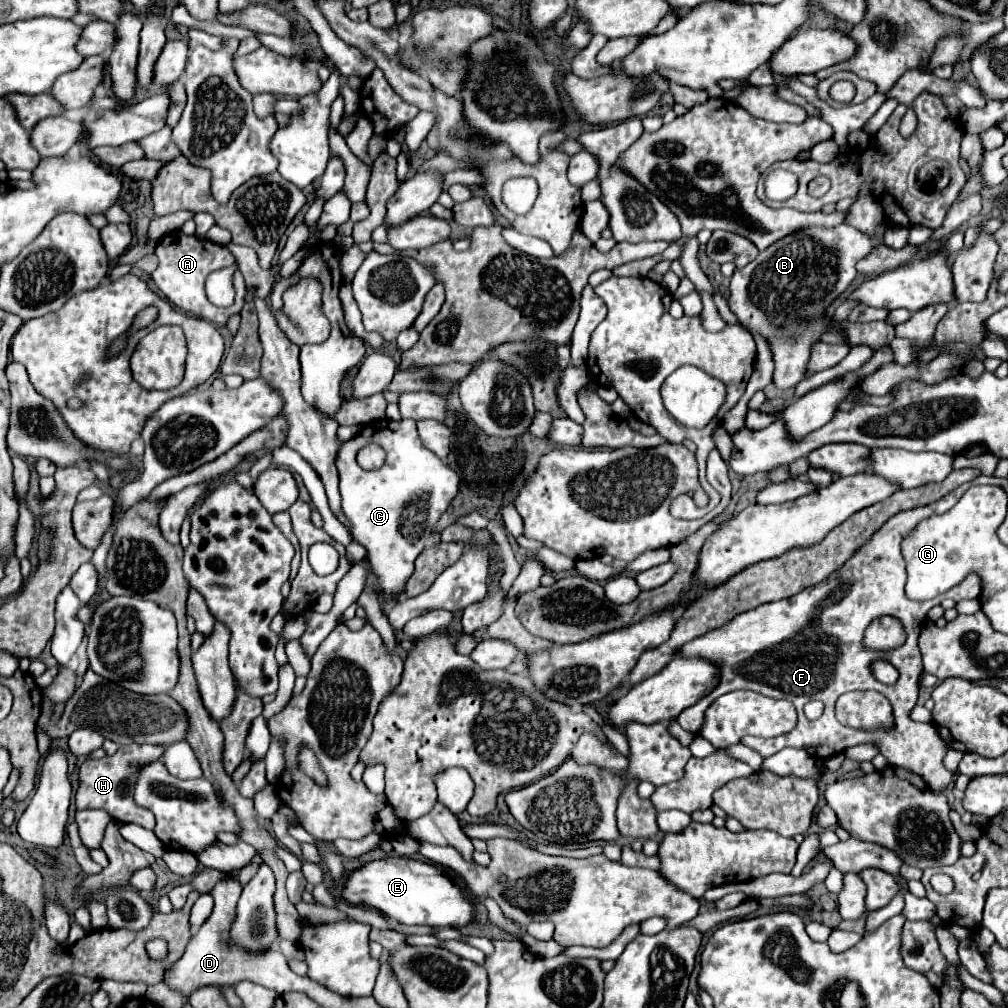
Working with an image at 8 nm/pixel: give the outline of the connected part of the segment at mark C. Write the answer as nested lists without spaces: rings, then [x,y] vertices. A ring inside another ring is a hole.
[[[380,419],[364,425],[354,439],[342,445],[336,463],[340,471],[342,511],[352,525],[354,539],[368,549],[384,601],[394,603],[404,593],[406,581],[414,573],[414,561],[428,545],[440,515],[454,499],[458,475],[422,445],[416,421],[412,419]],[[368,443],[378,443],[386,451],[386,463],[380,469],[364,471],[356,463],[356,453]]]

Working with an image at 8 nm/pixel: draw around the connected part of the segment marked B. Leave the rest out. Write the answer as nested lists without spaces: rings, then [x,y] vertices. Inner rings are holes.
[[[842,223],[840,227],[806,227],[800,231],[794,231],[792,235],[786,235],[784,239],[778,239],[768,249],[760,251],[758,257],[748,263],[742,269],[736,269],[732,275],[732,287],[730,287],[730,311],[740,319],[742,325],[760,331],[772,347],[774,353],[774,385],[778,389],[794,389],[806,373],[806,363],[810,359],[810,345],[820,341],[820,335],[826,327],[832,325],[830,317],[826,317],[826,307],[842,295],[842,291],[848,289],[848,285],[856,277],[856,263],[864,259],[864,255],[870,255],[876,247],[882,245],[884,231],[888,229],[888,223],[880,223],[880,233],[876,237],[868,237],[866,233],[858,231],[852,225]]]

